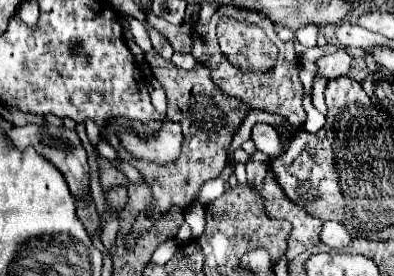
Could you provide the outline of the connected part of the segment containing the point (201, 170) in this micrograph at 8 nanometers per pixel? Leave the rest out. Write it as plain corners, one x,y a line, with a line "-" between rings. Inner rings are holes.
154,49
146,53
146,61
150,63
154,77
160,81
160,85
162,85
162,89
166,93
166,99
168,99
168,113
166,113
166,117
172,119
172,121
176,121
182,127
184,145
182,145
180,157
174,163
166,163
166,165
148,163
148,161
144,163
142,159
135,158
125,150
121,145
118,134
123,127
127,127
130,132
139,135
143,139
148,139
160,131
162,122
160,120
154,120
141,123
140,121
118,117
109,125
109,134
107,135
109,143
123,161
130,163
144,175
146,183
152,189
154,201
156,201
151,208
151,217
147,217
145,213
141,213
136,218
131,232
125,239
127,249
132,249
138,237
148,231
155,216
166,214
166,211
172,205
178,205
180,209
188,207
192,201
196,201
196,195
198,195
202,183
208,181
208,179
216,179
220,175
220,171
226,165
226,149
228,149
228,145
232,141
232,135
236,133
236,129
240,127
242,119
248,113
248,107
244,107
242,101
238,101
238,99
226,95
224,91
220,91
220,87
212,81
212,77
206,77
208,73
200,73
200,71
208,71
208,69
202,69
202,67
198,67
198,79
202,79
200,75
204,75
204,79
210,79
210,85
200,85
200,87
194,89
194,91
198,91
198,97
192,97
192,105
196,105
196,107
190,109
190,101
188,101
190,87
188,85
198,85
196,83
198,79
194,75
190,75
190,71
182,71
182,69
174,67
172,61
164,61
-
202,87
204,87
204,91
202,91

